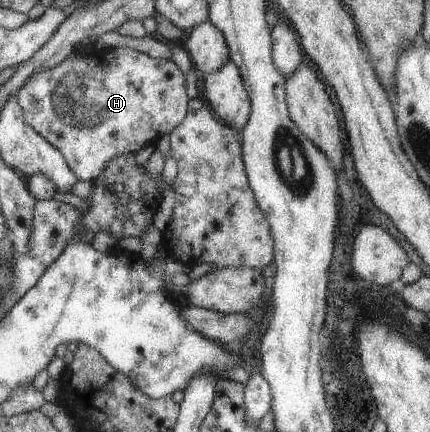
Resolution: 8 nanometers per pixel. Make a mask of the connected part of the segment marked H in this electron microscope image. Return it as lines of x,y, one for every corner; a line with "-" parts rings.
129,48
95,49
84,53
75,53
73,51
60,64
56,64
56,66
52,66
48,70
42,70
42,72
34,72
32,76
28,76
26,82
18,88
16,96
19,105
23,109
24,122
31,126
32,130
43,135
56,150
60,151
60,154
63,154
68,168
72,171
72,174
76,175
77,181
88,182
99,176
100,172
104,170
104,166
111,162
111,158
118,156
118,154
126,154
126,152
136,153
144,144
154,143
162,134
169,134
171,130
179,126
187,114
187,105
190,103
190,99
186,97
184,77
172,60
158,60

